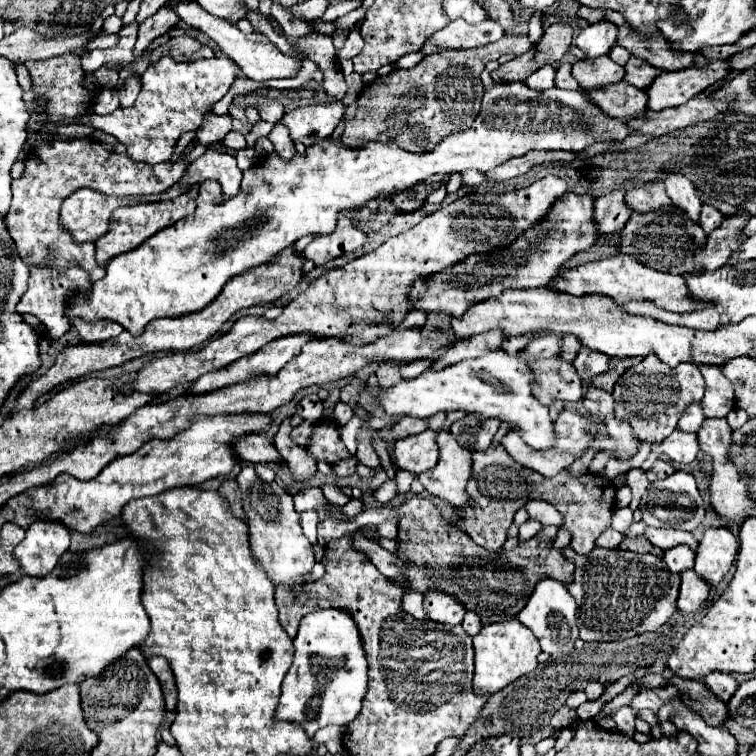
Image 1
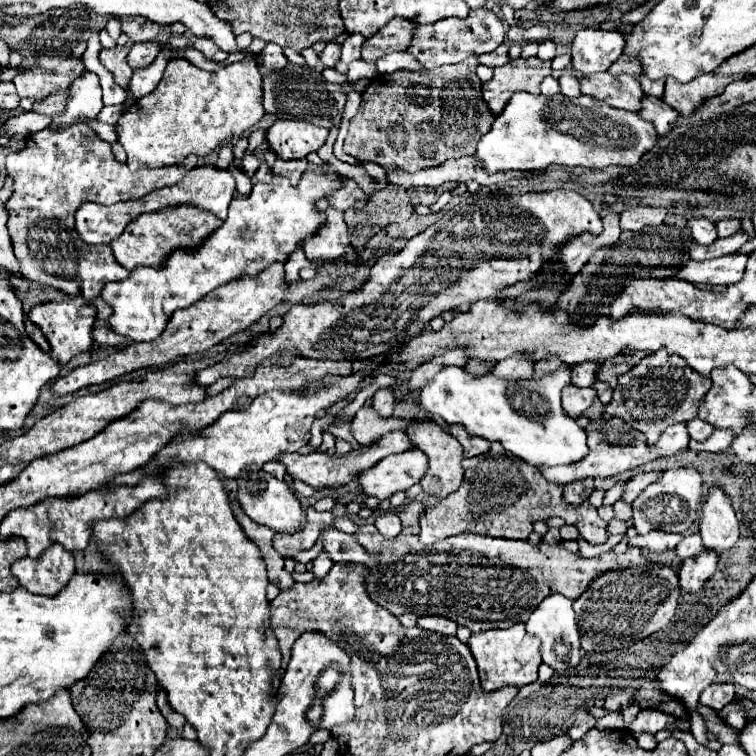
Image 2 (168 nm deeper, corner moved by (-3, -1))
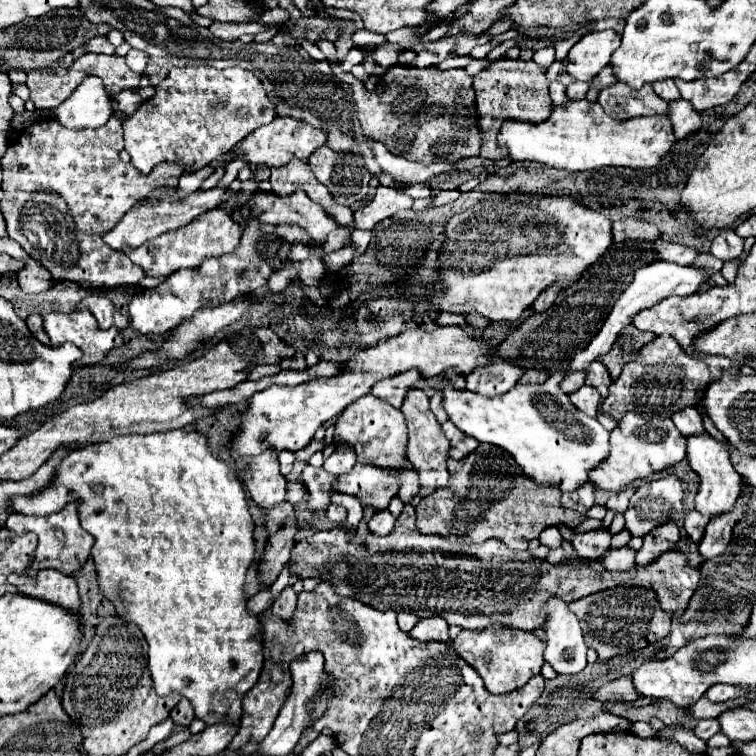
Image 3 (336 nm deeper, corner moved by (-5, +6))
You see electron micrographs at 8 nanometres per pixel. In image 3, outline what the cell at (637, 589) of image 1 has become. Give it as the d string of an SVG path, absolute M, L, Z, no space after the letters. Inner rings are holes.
M642 586L608 588L570 602L568 606L578 616L588 646L594 648L602 660L610 660L612 656L644 648L656 640L662 640L670 632L672 614L660 608L654 590Z

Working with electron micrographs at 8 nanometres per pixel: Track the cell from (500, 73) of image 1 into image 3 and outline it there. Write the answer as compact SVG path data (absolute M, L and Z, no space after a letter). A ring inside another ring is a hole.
M502 58L495 60L493 61L495 68L490 68L490 66L488 66L488 68L484 68L484 70L482 70L482 72L480 72L478 76L474 76L474 90L476 90L476 108L478 108L478 114L480 114L480 124L482 124L482 130L486 130L486 140L484 140L484 144L482 144L482 148L480 148L480 156L482 156L482 158L488 158L488 160L500 160L500 158L506 158L506 148L498 148L498 142L496 142L496 134L498 134L498 128L500 128L500 124L502 124L502 120L506 120L506 118L518 118L518 120L530 120L530 122L542 122L542 120L546 120L546 118L550 116L550 108L552 108L552 100L550 100L550 96L548 96L548 78L546 78L546 68L538 68L538 70L532 70L532 72L524 72L524 70L522 69L514 68L514 61L519 61L519 60L521 59L511 60L508 58Z

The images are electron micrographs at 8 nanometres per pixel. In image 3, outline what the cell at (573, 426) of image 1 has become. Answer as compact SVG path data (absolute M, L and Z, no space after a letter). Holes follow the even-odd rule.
M626 412L626 416L618 422L618 426L610 432L610 454L596 468L590 470L590 482L598 484L604 490L622 490L636 480L648 478L652 472L658 472L666 466L672 466L686 458L686 436L678 432L670 418L666 420L644 420L634 412Z

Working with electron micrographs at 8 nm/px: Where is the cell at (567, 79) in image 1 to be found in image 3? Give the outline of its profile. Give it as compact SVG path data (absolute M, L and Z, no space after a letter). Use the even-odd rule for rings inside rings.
M574 82L574 84L570 84L570 86L566 88L566 94L568 94L570 100L578 100L578 98L584 98L584 96L586 96L588 88L590 88L588 82Z

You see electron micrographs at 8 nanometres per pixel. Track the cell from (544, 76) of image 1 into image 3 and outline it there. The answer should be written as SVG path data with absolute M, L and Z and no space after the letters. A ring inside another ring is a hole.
M554 80L554 82L550 82L550 98L552 98L552 104L554 104L554 106L564 104L564 102L568 100L564 84L560 84L560 82L556 82L556 80Z

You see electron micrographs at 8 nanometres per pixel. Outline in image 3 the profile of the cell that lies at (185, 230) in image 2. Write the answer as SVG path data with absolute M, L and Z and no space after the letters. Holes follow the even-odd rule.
M214 208L212 212L206 212L206 216L200 216L198 220L194 220L192 224L182 226L174 232L166 232L154 240L148 240L138 248L124 246L124 252L134 264L144 268L148 276L166 278L180 268L198 268L204 258L234 252L238 242L240 242L240 226L228 216L226 210Z

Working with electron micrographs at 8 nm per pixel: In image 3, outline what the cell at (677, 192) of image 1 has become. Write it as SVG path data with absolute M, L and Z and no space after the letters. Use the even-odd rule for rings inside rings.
M722 230L710 246L710 252L720 258L720 260L732 260L736 256L742 254L742 246L744 246L744 238L736 236L732 230Z

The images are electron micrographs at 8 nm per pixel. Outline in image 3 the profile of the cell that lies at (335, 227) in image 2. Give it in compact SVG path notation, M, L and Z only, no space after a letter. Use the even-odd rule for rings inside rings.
M296 190L284 198L268 194L258 194L252 212L262 216L264 224L296 224L312 238L314 244L326 242L328 234L338 230L338 222L322 206L312 202L306 192Z

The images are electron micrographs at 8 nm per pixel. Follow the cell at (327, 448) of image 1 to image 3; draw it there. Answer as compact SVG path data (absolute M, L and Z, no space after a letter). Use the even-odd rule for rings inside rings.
M338 444L336 450L332 452L332 456L324 460L324 464L326 464L328 472L334 472L334 476L342 476L342 474L350 472L350 468L356 464L354 448L350 444Z

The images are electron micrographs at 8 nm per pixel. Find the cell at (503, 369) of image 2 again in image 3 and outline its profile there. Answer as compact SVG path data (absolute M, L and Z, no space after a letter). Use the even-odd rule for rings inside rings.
M502 360L488 366L478 366L466 376L466 388L484 396L508 392L524 374L524 368L514 360Z

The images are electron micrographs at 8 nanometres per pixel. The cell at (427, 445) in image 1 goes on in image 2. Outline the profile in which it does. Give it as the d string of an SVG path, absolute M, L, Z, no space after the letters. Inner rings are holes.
M408 449L398 455L388 455L386 459L370 467L366 473L358 477L358 483L364 495L382 501L418 483L426 469L428 469L426 455L418 449Z

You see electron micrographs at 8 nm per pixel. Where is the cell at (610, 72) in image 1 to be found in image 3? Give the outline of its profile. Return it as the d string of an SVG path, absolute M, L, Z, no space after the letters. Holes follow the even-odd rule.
M616 82L598 92L598 102L616 120L668 112L668 102L662 100L650 84L644 84L640 90L634 90L626 82Z

